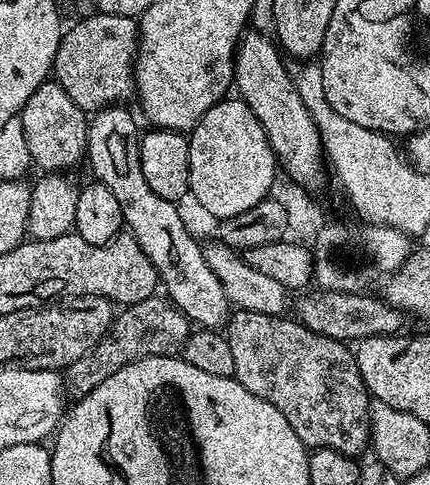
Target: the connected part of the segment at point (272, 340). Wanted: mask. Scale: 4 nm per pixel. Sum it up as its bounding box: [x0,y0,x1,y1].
[225,309,373,459]

